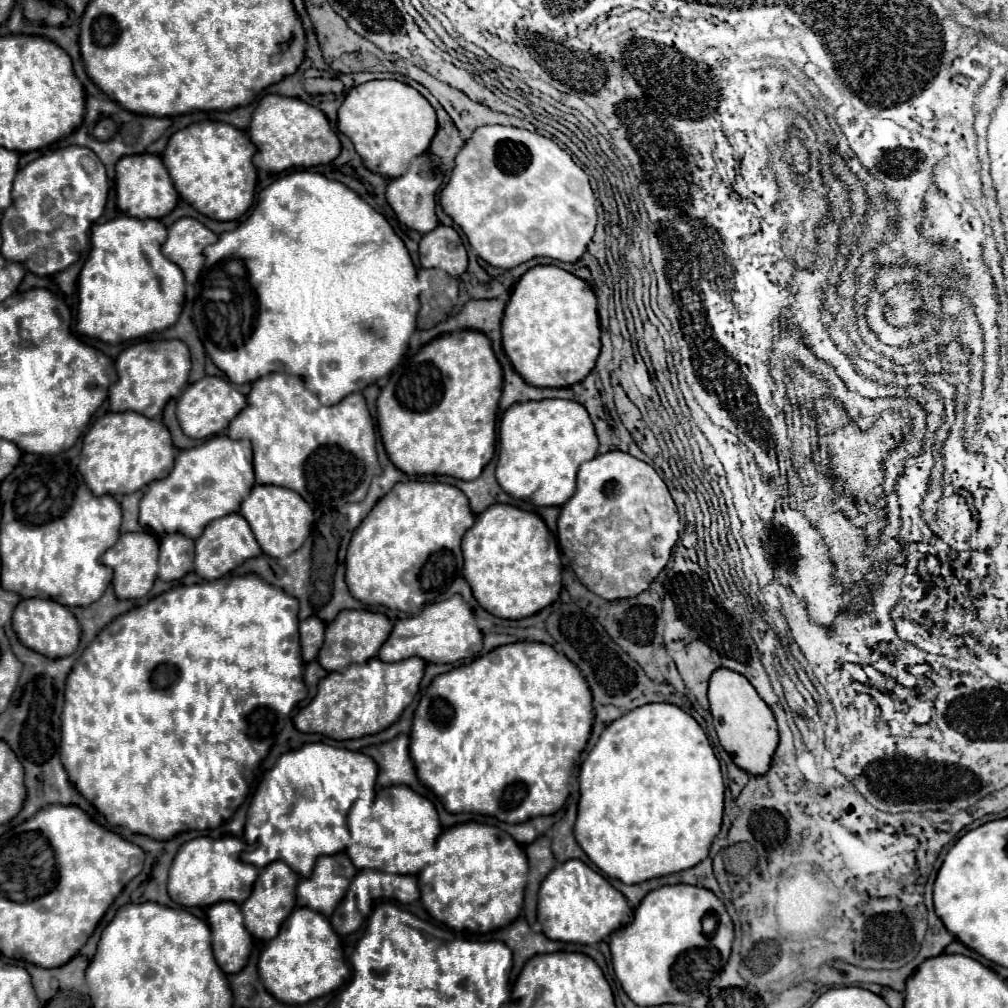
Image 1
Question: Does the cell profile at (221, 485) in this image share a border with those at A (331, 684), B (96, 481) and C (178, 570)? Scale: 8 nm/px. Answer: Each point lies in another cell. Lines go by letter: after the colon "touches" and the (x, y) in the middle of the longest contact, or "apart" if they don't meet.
A: apart
B: touches (166, 475)
C: touches (178, 532)

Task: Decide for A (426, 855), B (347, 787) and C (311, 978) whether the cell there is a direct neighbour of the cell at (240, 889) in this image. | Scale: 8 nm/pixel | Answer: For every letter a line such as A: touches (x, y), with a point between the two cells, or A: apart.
A: apart
B: touches (244, 851)
C: apart

